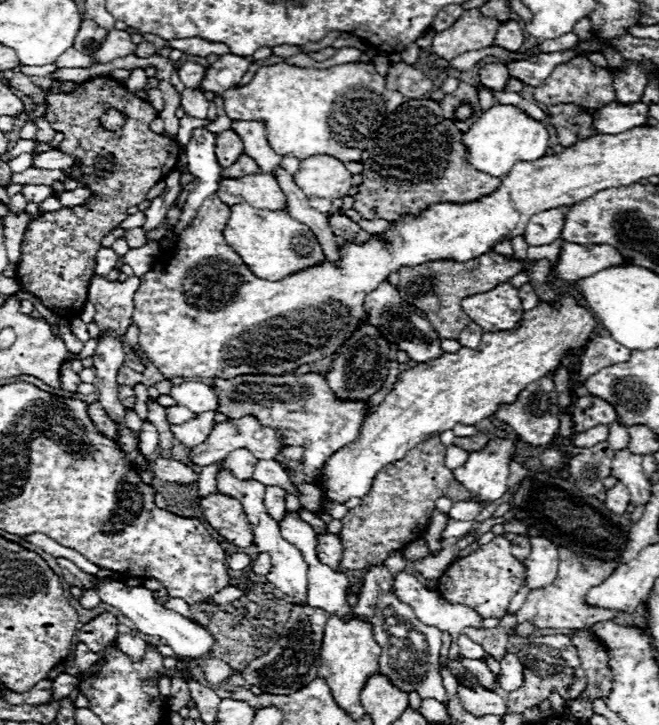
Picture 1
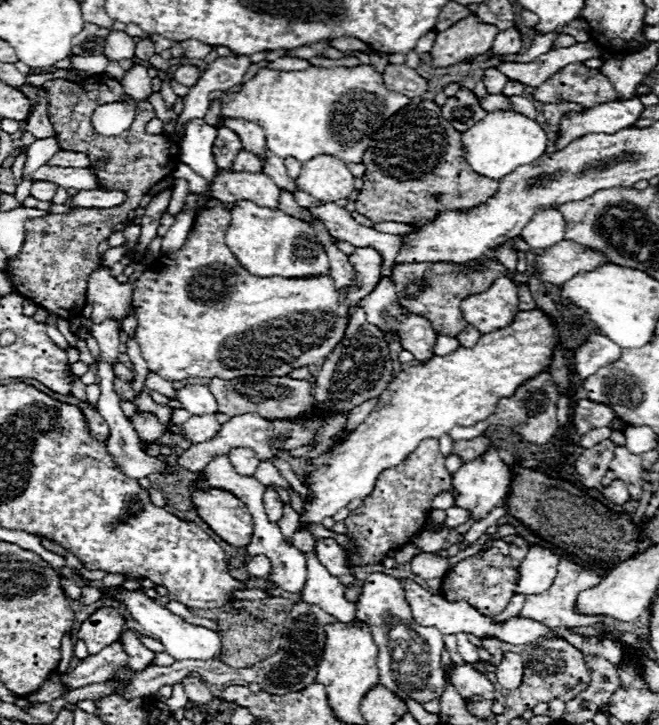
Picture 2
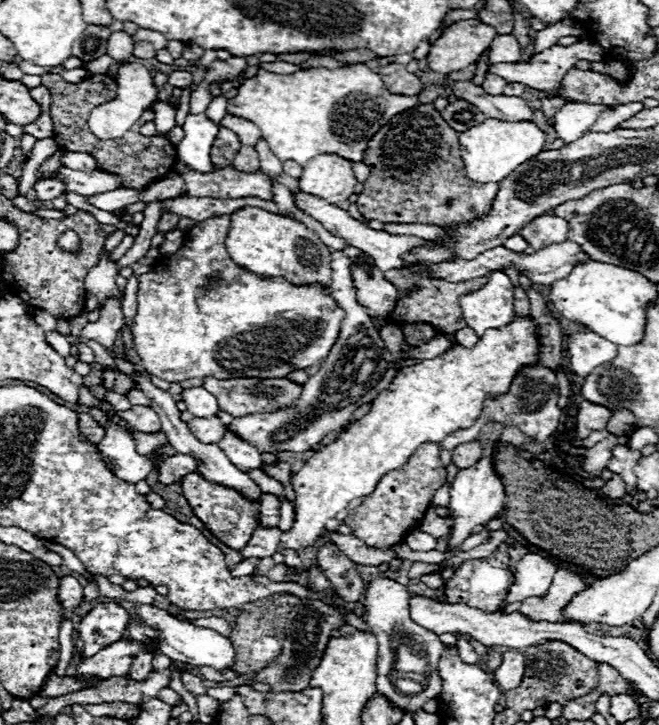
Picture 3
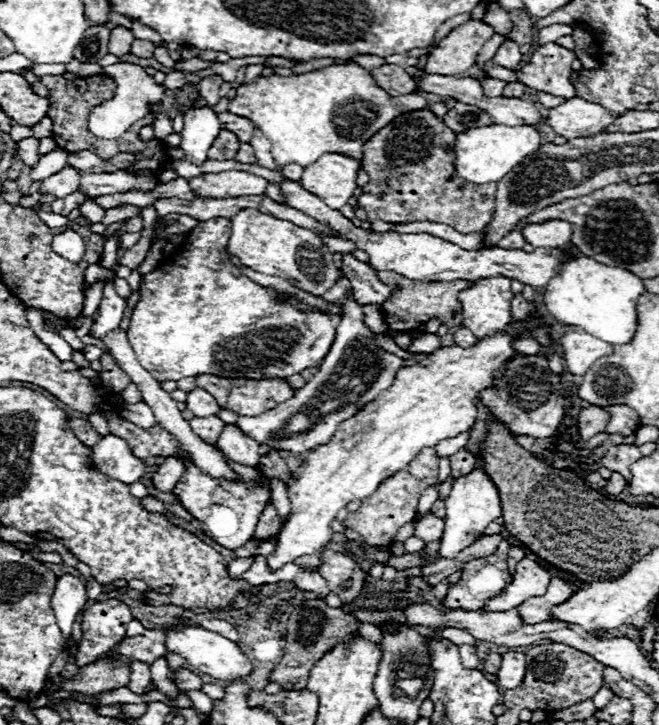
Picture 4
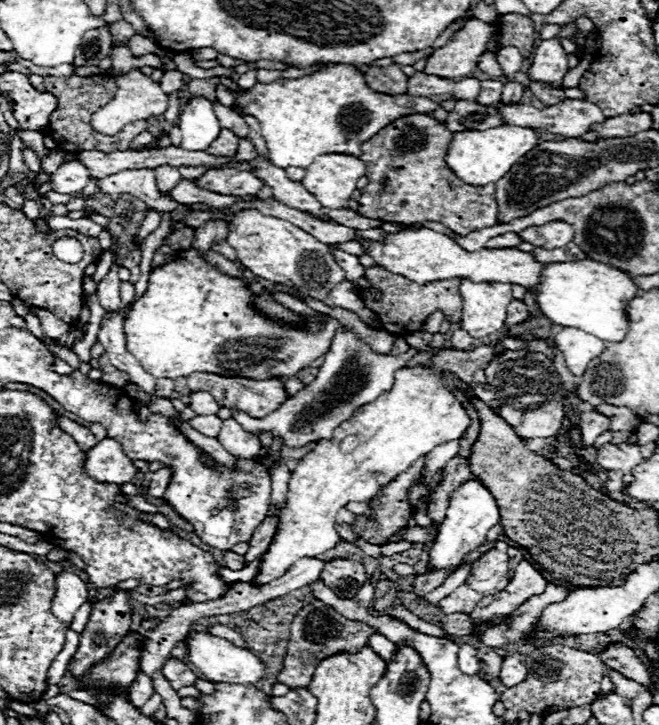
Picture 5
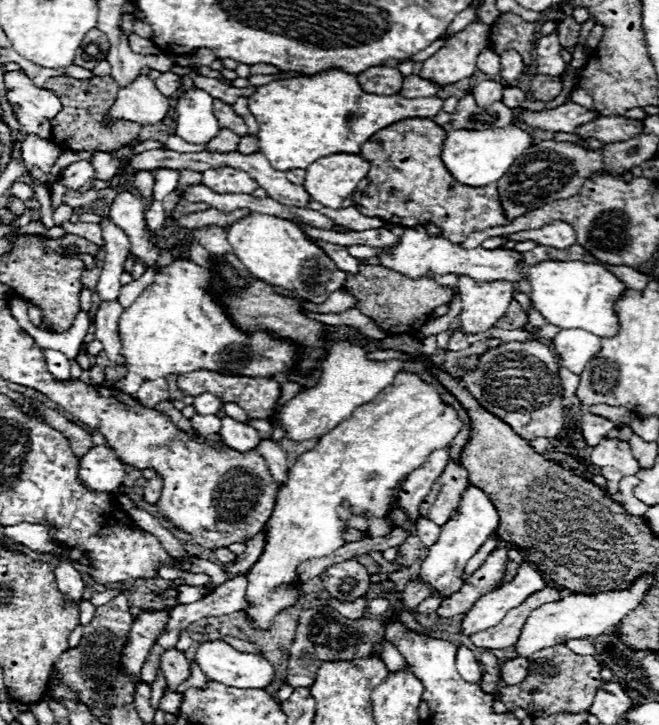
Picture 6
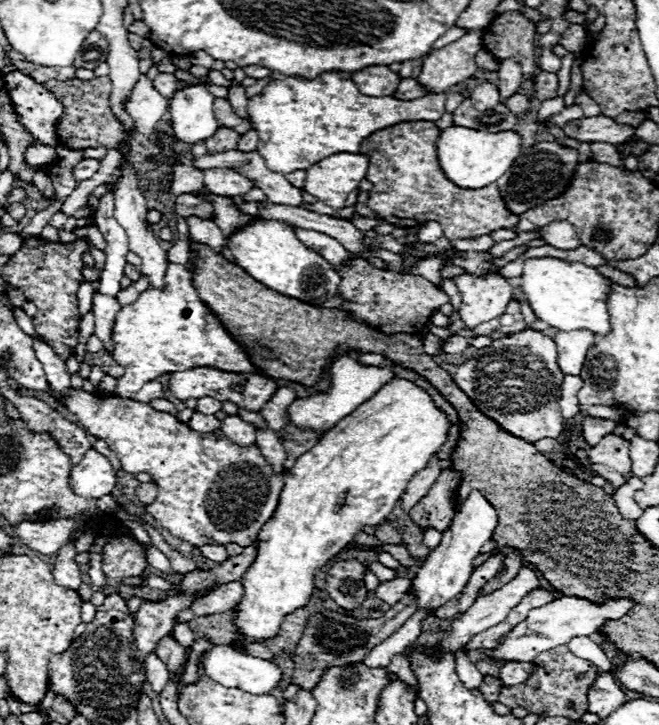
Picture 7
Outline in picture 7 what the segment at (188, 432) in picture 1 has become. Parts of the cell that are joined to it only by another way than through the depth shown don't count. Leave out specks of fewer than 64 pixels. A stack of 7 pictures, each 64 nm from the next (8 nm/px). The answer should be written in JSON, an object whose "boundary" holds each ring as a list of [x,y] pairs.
{"boundary":[[[194,412],[192,418],[188,420],[188,426],[200,434],[206,434],[206,432],[214,432],[220,428],[220,420],[216,416],[206,416],[206,414],[200,414],[200,412]]]}

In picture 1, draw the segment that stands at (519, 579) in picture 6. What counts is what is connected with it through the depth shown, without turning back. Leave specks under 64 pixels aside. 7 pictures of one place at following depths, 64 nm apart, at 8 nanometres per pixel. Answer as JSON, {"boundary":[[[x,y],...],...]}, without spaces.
{"boundary":[[[532,536],[530,556],[524,560],[524,566],[526,566],[524,586],[530,590],[546,588],[556,578],[558,546],[542,536]]]}

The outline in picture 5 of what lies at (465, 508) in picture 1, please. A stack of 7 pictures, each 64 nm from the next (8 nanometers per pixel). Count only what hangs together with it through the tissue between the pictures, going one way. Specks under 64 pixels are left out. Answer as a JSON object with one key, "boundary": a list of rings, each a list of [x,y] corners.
{"boundary":[[[414,526],[414,528],[402,528],[402,530],[398,530],[398,532],[394,532],[386,542],[382,542],[382,544],[392,544],[392,542],[400,542],[400,540],[410,540],[410,542],[424,542],[424,544],[428,544],[428,540],[432,540],[434,538],[434,534],[436,532],[426,532],[426,530],[422,530],[420,526]]]}

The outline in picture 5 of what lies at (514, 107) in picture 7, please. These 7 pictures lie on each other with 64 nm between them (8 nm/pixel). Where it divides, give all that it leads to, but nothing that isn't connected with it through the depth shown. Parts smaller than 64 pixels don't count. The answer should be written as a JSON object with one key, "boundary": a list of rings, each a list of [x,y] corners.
{"boundary":[[[508,82],[504,86],[504,94],[502,94],[502,102],[504,104],[520,104],[524,96],[524,86],[518,82]]]}

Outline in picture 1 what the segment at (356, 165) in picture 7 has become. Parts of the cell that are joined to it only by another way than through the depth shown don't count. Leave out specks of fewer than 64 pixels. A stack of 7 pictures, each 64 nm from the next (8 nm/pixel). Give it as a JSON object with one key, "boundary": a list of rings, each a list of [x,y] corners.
{"boundary":[[[322,154],[300,160],[300,170],[294,174],[294,182],[306,196],[336,200],[348,196],[352,174],[346,170],[344,162]]]}

